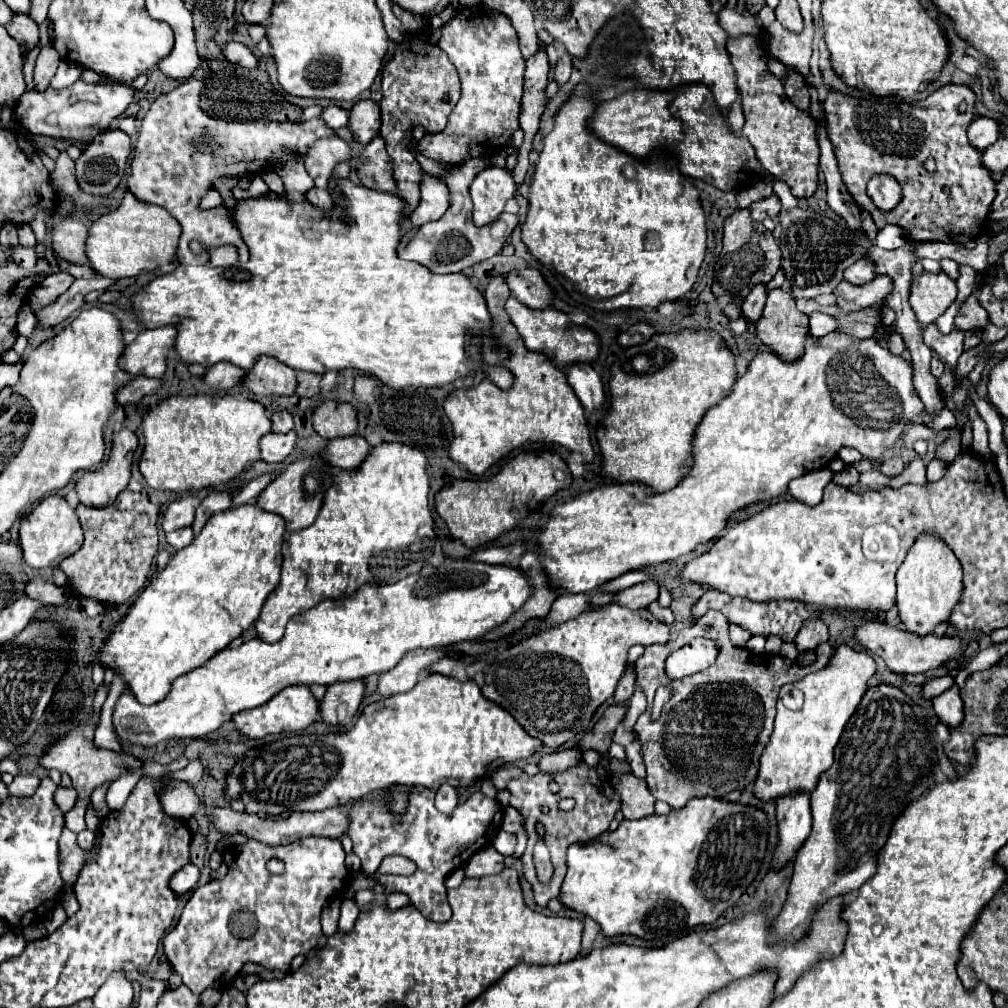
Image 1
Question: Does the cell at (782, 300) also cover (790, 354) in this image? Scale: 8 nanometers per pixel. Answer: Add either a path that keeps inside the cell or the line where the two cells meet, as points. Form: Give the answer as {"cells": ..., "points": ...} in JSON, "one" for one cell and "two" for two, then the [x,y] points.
{"cells":"one","points":[[789,353]]}

